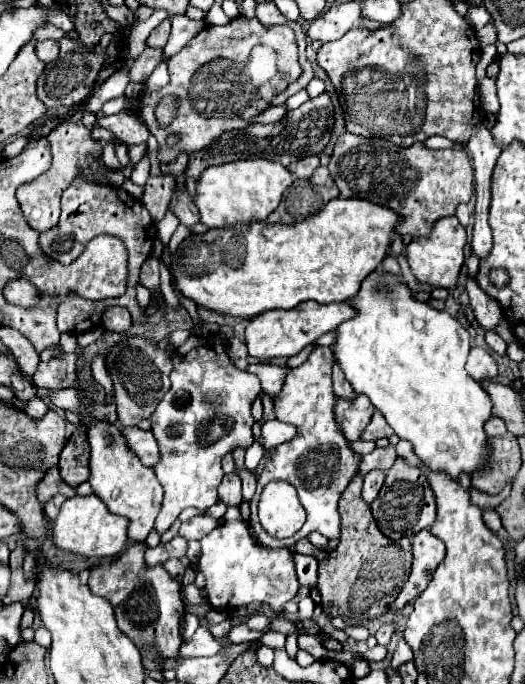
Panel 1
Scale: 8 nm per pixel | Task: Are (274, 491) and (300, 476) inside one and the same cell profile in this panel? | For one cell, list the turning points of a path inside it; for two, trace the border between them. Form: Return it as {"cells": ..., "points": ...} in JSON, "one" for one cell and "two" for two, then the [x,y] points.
{"cells":"two","points":[[306,519],[306,512],[303,506],[301,506],[296,488],[285,481],[273,480],[269,482],[261,492],[258,508]]}

